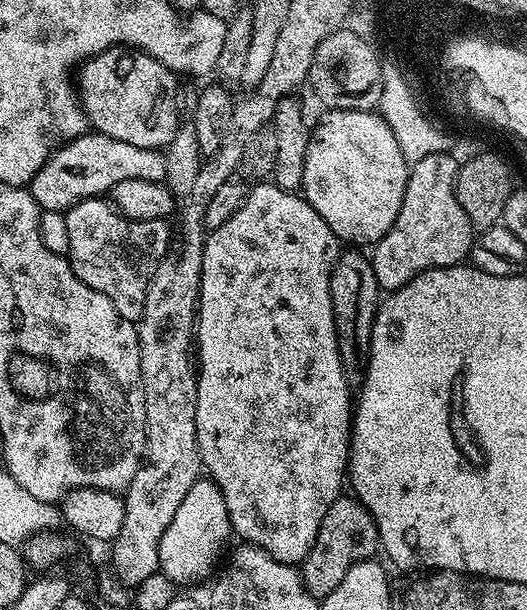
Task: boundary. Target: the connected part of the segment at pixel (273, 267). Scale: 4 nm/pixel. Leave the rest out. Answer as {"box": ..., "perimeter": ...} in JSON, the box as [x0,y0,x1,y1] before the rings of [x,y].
{"box":[194,181,354,565],"perimeter":[[[260,181],[244,196],[244,204],[222,225],[207,232],[202,253],[200,278],[200,306],[194,332],[198,344],[198,374],[196,376],[196,440],[198,453],[207,478],[212,480],[225,499],[229,525],[237,540],[260,547],[274,561],[299,565],[318,537],[318,529],[326,517],[326,509],[341,498],[346,487],[348,470],[348,445],[352,441],[352,412],[354,391],[342,369],[338,341],[334,329],[334,313],[330,301],[330,273],[336,258],[342,254],[341,240],[318,217],[318,213],[295,191],[284,191],[271,181]]]}

